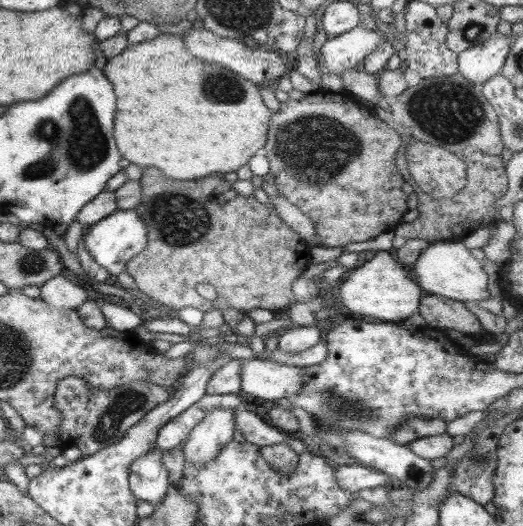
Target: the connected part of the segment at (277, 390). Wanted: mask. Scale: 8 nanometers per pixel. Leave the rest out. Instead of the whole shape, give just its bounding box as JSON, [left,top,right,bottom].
[241,358,306,399]

